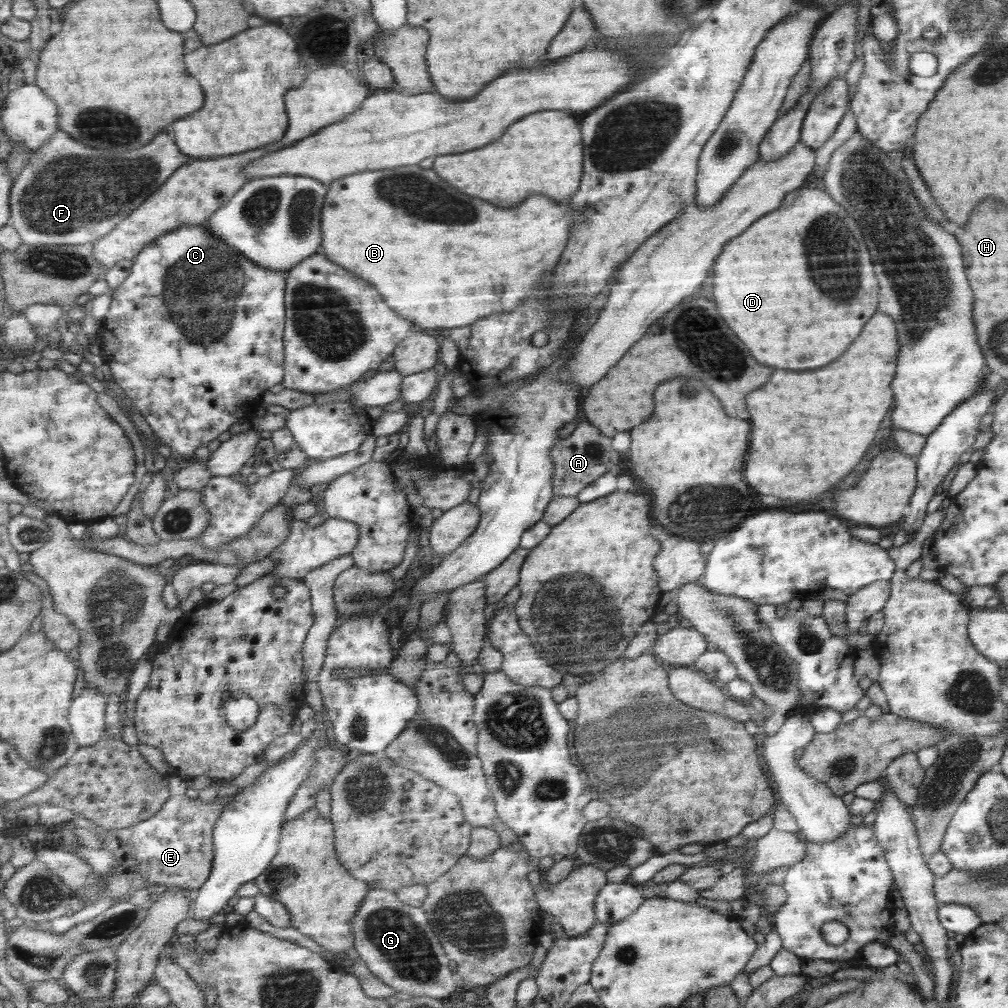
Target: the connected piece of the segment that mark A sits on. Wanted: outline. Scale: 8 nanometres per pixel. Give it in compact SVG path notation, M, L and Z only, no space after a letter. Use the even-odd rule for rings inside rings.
M580 420L572 434L558 441L550 452L553 462L556 463L553 495L555 497L575 497L602 474L617 468L620 453L612 448L610 437L600 434L600 429L592 426L587 420Z

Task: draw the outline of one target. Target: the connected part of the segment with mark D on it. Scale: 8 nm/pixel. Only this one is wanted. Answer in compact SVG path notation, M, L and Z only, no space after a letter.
M802 187L789 193L785 200L786 202L782 202L782 210L774 209L774 214L766 213L764 217L753 222L754 226L750 226L750 230L746 230L746 234L742 234L742 238L733 238L734 242L728 242L725 245L726 254L721 253L722 258L717 257L717 261L714 263L712 296L714 296L714 302L718 302L718 310L722 310L722 318L726 318L726 322L730 322L730 326L734 326L734 334L738 334L738 338L742 338L742 342L746 342L746 346L750 346L750 350L754 350L754 358L758 358L758 362L762 362L766 366L784 368L784 370L814 370L814 368L830 364L840 354L844 354L846 348L858 338L858 334L862 332L862 328L870 320L870 316L876 314L878 280L874 278L870 252L866 248L860 226L854 222L852 216L848 216L846 209L831 195L818 188Z

